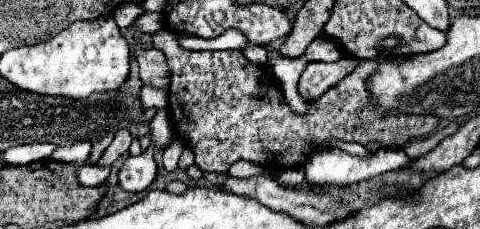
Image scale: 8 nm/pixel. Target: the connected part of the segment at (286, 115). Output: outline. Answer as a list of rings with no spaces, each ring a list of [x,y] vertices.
[[[157,30],[151,36],[151,46],[159,48],[167,54],[167,64],[171,70],[171,84],[169,84],[169,120],[171,126],[181,138],[191,146],[195,152],[195,164],[203,172],[227,172],[229,166],[237,160],[249,160],[261,166],[271,166],[275,170],[285,168],[299,168],[303,162],[307,162],[311,150],[315,148],[313,142],[325,142],[329,138],[339,138],[345,142],[381,142],[383,146],[401,148],[407,140],[427,136],[437,126],[437,116],[395,116],[389,114],[387,118],[379,118],[375,114],[373,104],[369,102],[369,94],[365,90],[365,78],[371,74],[377,64],[377,60],[359,60],[357,72],[349,74],[343,82],[339,82],[333,90],[325,92],[317,102],[309,104],[309,114],[299,116],[291,112],[291,108],[285,104],[283,88],[277,82],[277,78],[269,78],[265,74],[263,66],[251,64],[239,50],[201,50],[191,52],[177,44],[177,38],[169,34],[167,30]]]

